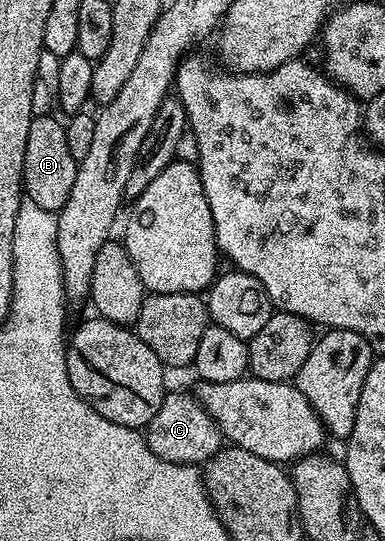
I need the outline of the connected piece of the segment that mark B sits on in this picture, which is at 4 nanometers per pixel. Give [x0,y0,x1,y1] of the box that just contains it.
[23,114,77,212]

